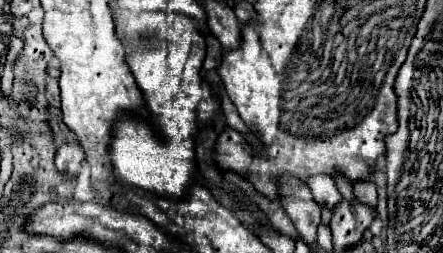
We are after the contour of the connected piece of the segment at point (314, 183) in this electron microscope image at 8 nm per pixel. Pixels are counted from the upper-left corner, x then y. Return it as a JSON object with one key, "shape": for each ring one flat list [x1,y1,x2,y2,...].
{"shape":[[328,174,308,176,308,178,306,178,306,184,308,184,308,188,312,190,312,196,314,196,314,200,316,200,320,206,334,208,334,204,338,204,338,202,342,200,342,194,338,192,332,176,328,176]]}

